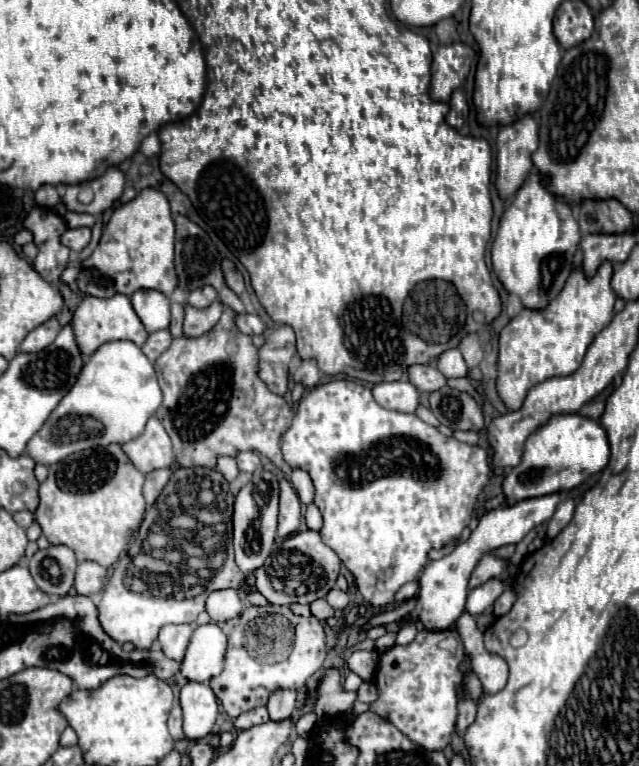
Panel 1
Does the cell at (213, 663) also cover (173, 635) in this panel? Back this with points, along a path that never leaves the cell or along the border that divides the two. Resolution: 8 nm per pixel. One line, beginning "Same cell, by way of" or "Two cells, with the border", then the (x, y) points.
Two cells, with the border (181, 662), (185, 657), (187, 646), (190, 644), (196, 625)

